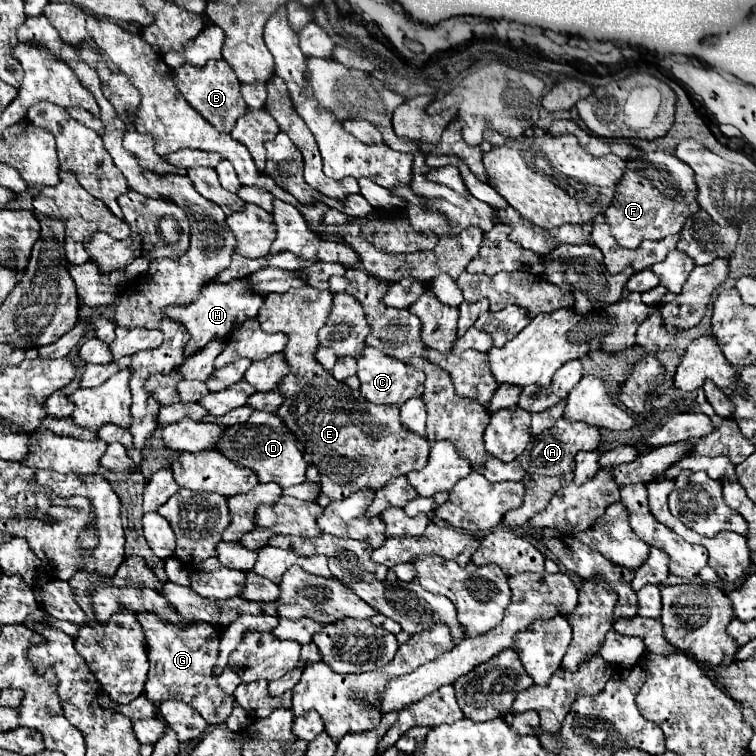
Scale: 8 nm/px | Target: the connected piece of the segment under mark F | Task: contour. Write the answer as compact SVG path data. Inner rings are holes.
M640 151L634 159L626 161L626 171L616 185L612 205L604 217L610 225L612 237L620 247L636 249L642 241L658 241L668 235L676 235L686 219L700 209L696 203L696 181L692 169L672 153L644 153Z

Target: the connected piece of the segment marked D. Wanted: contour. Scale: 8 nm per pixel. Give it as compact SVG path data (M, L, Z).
M256 411L246 423L228 427L216 449L220 449L220 453L224 453L234 463L242 463L244 467L256 471L260 483L274 481L280 487L292 487L306 481L308 463L304 461L304 453L300 451L296 437L288 431L284 421L276 413Z

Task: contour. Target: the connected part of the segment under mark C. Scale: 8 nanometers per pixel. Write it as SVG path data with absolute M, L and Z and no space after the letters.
M366 347L362 357L358 359L358 379L360 393L374 405L402 405L412 397L420 397L424 391L424 371L410 367L410 363L402 363L384 355L374 347Z

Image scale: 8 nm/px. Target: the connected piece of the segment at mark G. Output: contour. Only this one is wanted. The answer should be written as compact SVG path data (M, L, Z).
M138 613L138 621L146 633L148 663L150 663L148 681L144 687L146 697L154 703L162 703L166 699L182 699L192 709L196 709L210 725L224 723L232 713L234 699L220 691L218 681L212 675L220 643L216 629L208 623L182 629L172 623L160 621L158 615L154 613Z

